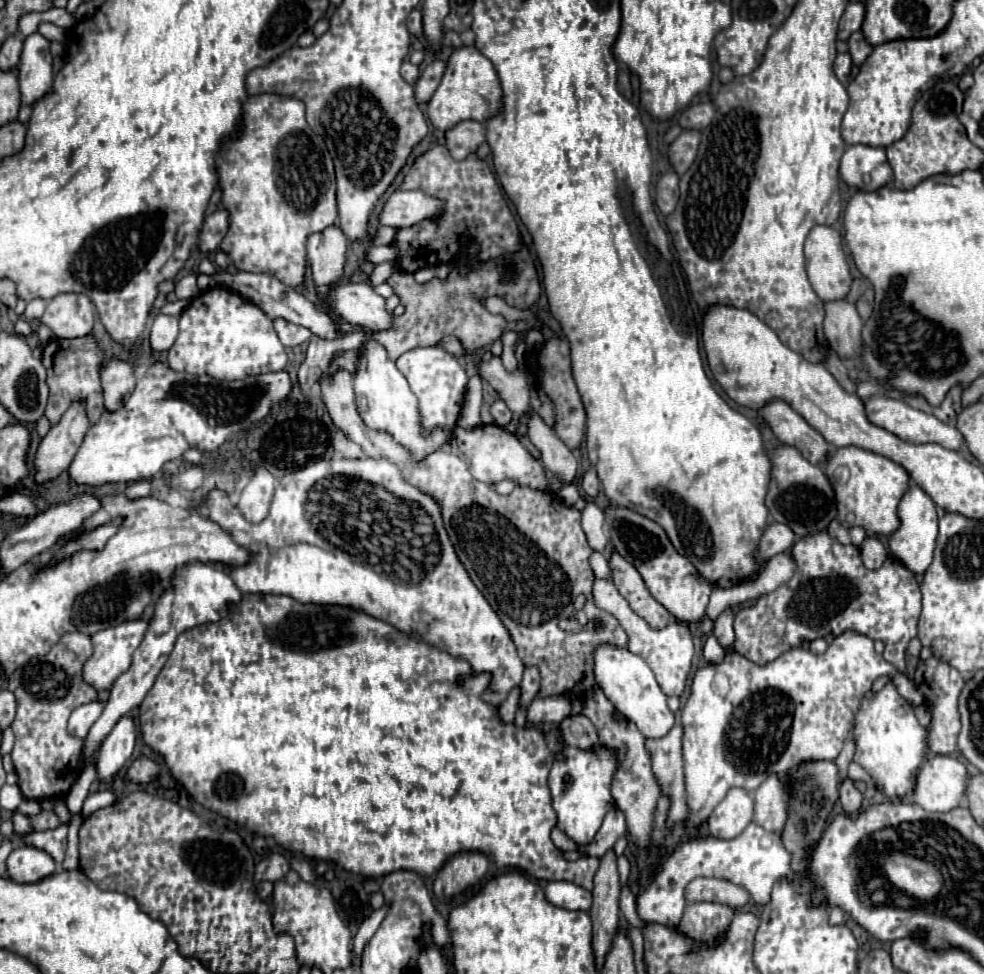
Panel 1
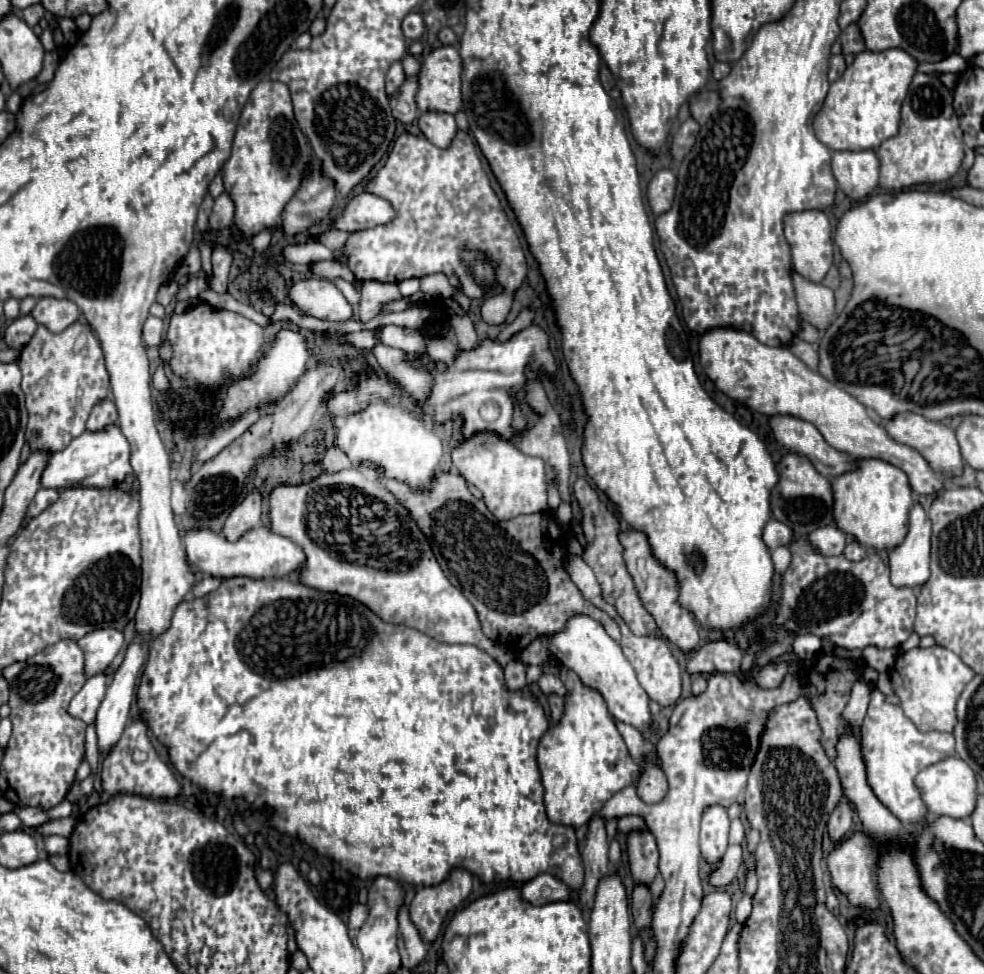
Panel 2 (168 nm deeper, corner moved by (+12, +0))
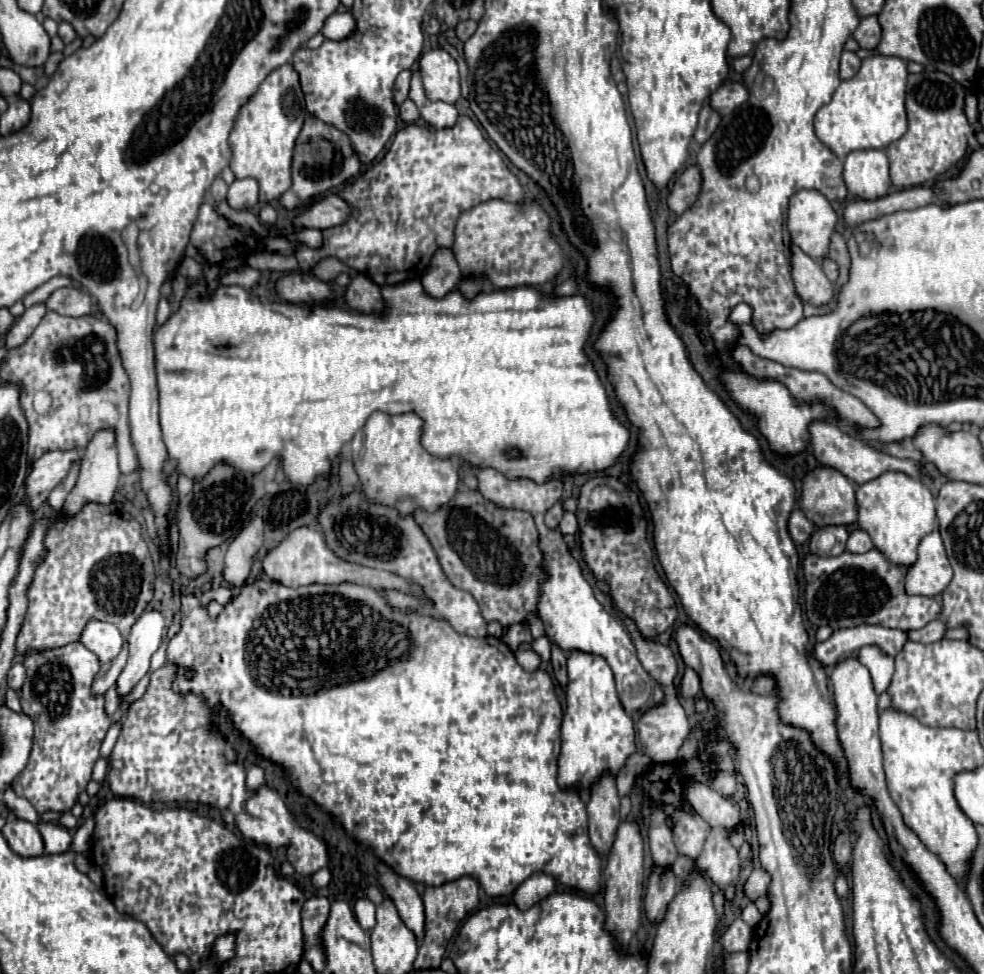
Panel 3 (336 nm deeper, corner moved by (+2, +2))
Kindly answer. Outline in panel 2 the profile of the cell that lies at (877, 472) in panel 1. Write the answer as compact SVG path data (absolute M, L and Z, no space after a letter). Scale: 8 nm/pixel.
M861 460L859 468L845 472L831 482L835 494L833 516L837 526L855 536L865 548L893 550L907 536L909 510L915 504L909 480L903 470L883 460Z

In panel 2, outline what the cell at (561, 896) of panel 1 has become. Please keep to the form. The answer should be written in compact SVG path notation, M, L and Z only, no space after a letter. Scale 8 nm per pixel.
M541 874L521 886L521 898L535 906L541 906L549 902L569 900L569 888L563 882L559 882L555 876Z

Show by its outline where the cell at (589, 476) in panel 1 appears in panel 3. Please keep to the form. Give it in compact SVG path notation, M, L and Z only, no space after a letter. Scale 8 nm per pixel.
M593 476L581 486L579 506L575 510L581 528L581 550L587 566L591 568L593 576L599 580L607 580L611 586L611 600L619 606L623 614L627 614L639 628L645 638L655 638L663 634L677 618L675 602L653 568L653 552L647 542L647 520L643 508L639 504L637 492L629 490L623 482L611 476Z

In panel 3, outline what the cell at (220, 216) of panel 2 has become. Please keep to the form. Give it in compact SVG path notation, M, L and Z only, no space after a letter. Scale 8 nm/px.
M253 178L235 180L227 192L227 204L233 210L253 210L255 204L259 204L257 192L259 192L259 186Z

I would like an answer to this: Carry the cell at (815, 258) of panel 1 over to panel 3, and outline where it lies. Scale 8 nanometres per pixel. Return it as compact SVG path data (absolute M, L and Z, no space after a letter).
M799 190L789 202L787 228L791 240L807 256L825 260L829 254L829 242L837 226L837 214L817 190Z

